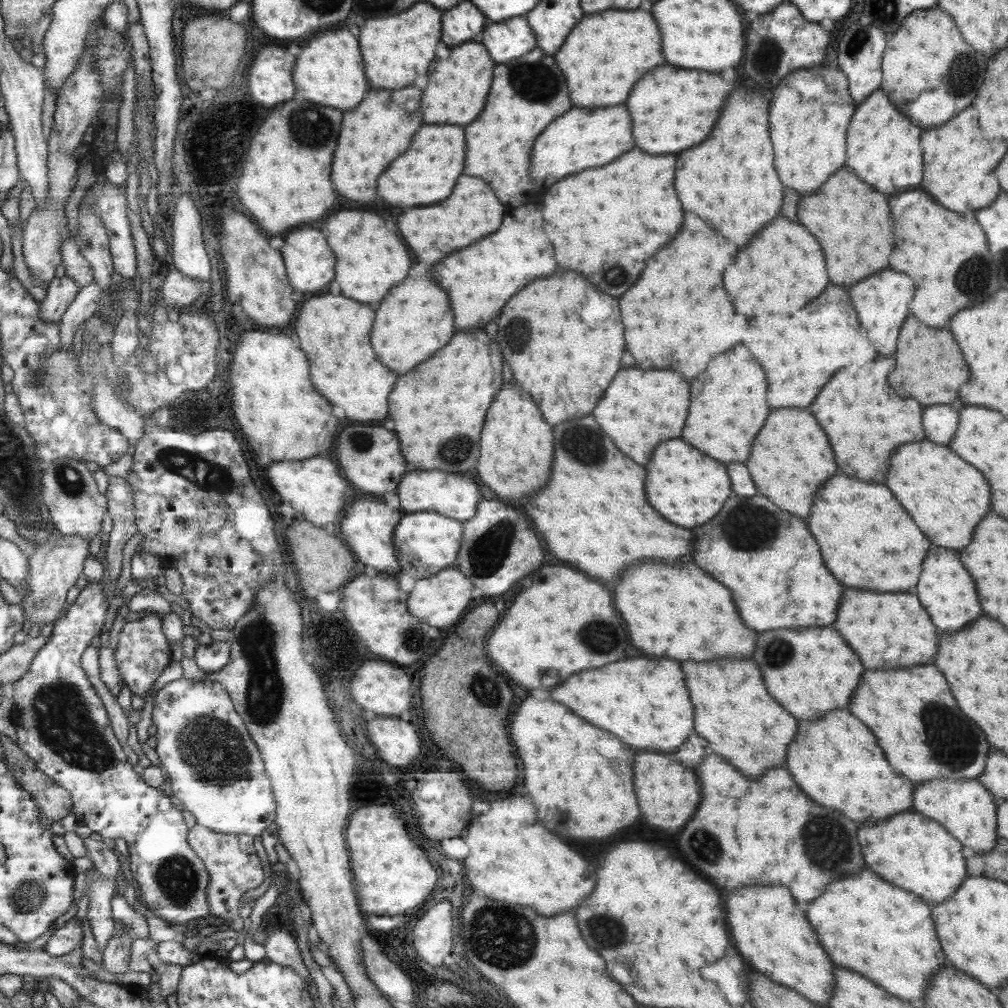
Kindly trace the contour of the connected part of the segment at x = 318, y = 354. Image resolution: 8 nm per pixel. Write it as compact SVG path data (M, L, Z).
M324 294L316 296L302 304L296 318L296 334L304 352L308 352L308 360L312 360L312 380L316 380L316 388L332 400L332 404L340 406L346 418L354 422L367 423L370 420L382 420L388 416L388 394L396 382L396 374L382 366L376 360L376 354L370 346L370 332L374 322L374 310L368 304L360 304L356 300L348 300L344 296Z

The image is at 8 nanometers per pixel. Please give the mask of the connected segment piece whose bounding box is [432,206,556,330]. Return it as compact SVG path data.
M538 206L512 210L508 220L504 220L504 228L494 236L486 236L432 266L432 278L440 280L440 284L448 288L448 296L452 296L452 308L456 308L456 330L482 328L500 314L500 308L520 288L556 270L554 248L542 230L542 210Z

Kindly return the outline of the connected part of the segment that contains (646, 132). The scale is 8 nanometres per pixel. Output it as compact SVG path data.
M666 64L652 68L652 72L636 84L632 100L628 100L628 108L632 108L632 116L636 116L636 146L652 154L676 154L700 144L710 136L730 90L732 84L724 82L718 74L684 68L676 72L674 66Z

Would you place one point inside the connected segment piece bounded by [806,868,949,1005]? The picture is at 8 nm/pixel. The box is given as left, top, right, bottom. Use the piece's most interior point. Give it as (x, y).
(886, 933)

